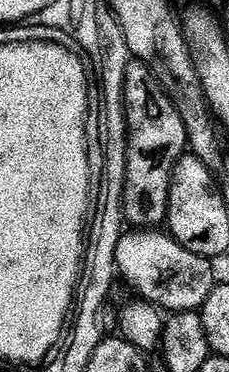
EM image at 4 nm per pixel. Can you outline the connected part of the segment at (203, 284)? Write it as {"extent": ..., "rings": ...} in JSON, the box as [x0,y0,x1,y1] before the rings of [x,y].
{"extent":[115,227,213,313],"rings":[[[139,227],[134,231],[135,233],[129,233],[129,231],[124,232],[117,243],[117,247],[115,248],[115,267],[120,278],[124,277],[125,280],[128,281],[129,284],[132,285],[133,288],[136,289],[138,296],[142,298],[142,300],[148,301],[150,305],[155,305],[161,311],[170,311],[171,313],[184,313],[187,309],[193,309],[196,311],[202,310],[203,304],[205,303],[205,299],[208,294],[211,293],[213,288],[213,280],[211,281],[211,265],[212,262],[208,260],[206,257],[198,257],[196,253],[193,251],[189,251],[185,246],[183,246],[180,241],[175,240],[174,237],[168,235],[166,232],[157,233],[161,231],[156,231],[151,227]]]}

